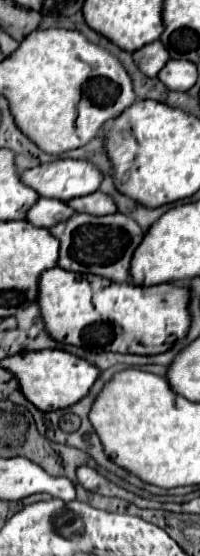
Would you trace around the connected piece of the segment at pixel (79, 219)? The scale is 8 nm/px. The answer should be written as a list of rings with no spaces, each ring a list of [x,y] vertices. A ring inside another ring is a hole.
[[[75,213],[71,219],[57,223],[55,227],[49,229],[59,241],[59,267],[65,271],[75,271],[75,273],[93,273],[107,277],[115,283],[129,281],[129,265],[133,259],[135,249],[143,241],[145,231],[131,219],[129,215],[123,213],[113,213],[113,215],[87,215],[87,213]]]

